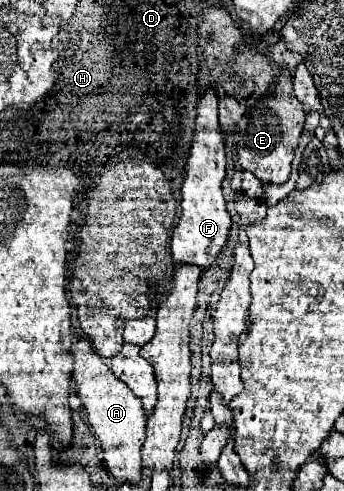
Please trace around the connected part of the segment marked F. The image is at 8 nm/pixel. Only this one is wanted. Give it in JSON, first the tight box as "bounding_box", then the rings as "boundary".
{"bounding_box":[171,91,231,271],"boundary":[[[207,91],[199,101],[191,155],[187,159],[185,171],[187,175],[181,187],[183,211],[181,211],[179,225],[173,231],[171,253],[173,253],[175,265],[191,263],[191,265],[197,265],[201,271],[207,271],[217,263],[221,249],[229,241],[229,229],[231,229],[231,217],[225,209],[222,192],[222,182],[225,177],[225,141],[219,129],[217,95],[213,91]]]}

